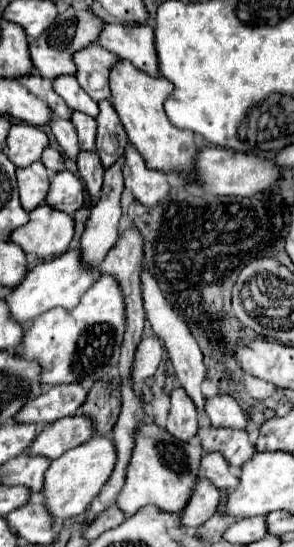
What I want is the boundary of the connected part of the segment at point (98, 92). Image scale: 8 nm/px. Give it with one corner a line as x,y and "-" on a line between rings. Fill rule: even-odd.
99,42
85,46
83,50
75,52
73,58
75,66
77,66
77,80
81,84
81,88
95,100
107,100
111,98
111,90
109,90
109,70
115,66
117,56
111,54
109,50
103,50
103,46
99,46

